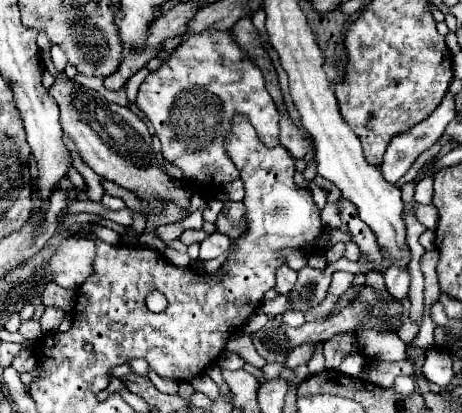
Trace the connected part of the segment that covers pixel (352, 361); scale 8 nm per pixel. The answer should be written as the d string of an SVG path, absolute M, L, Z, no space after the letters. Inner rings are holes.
M351 354L351 356L347 356L347 358L343 360L341 372L343 372L343 374L349 374L349 376L353 376L353 378L357 378L365 364L367 364L367 360L365 360L361 354Z

